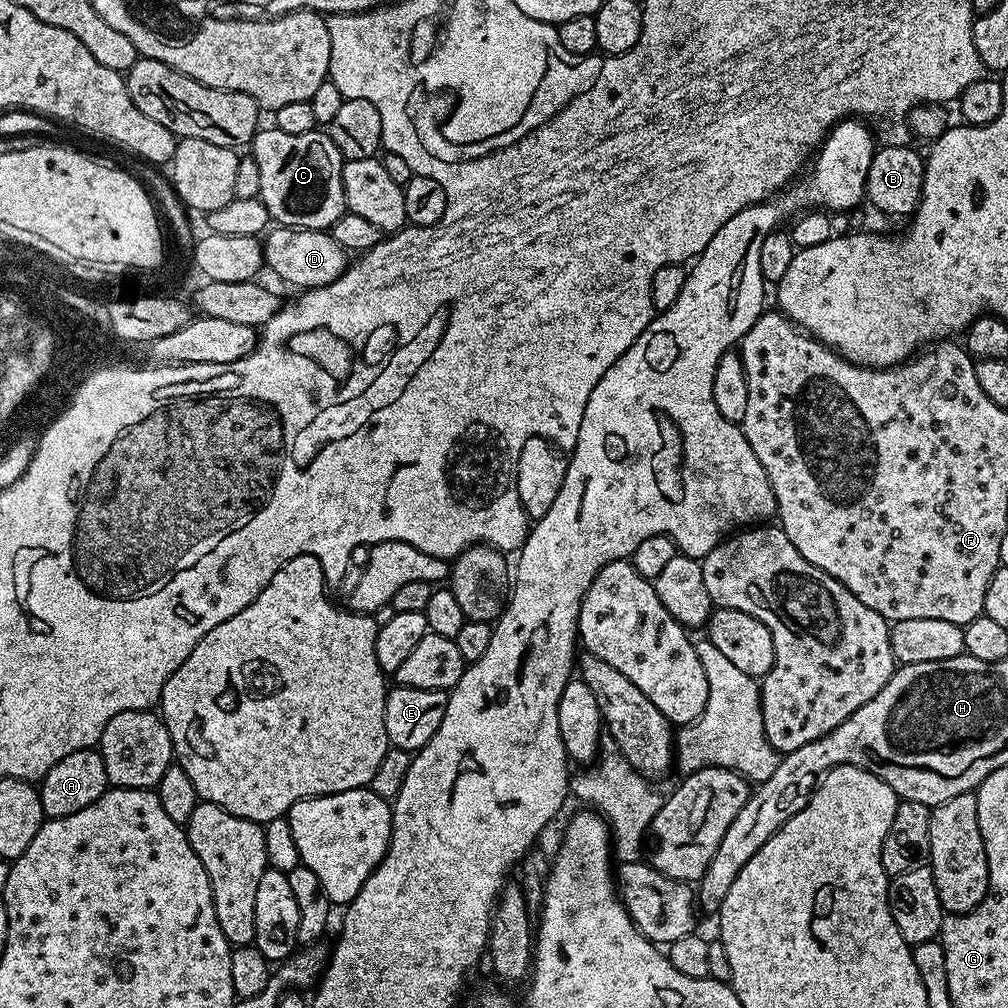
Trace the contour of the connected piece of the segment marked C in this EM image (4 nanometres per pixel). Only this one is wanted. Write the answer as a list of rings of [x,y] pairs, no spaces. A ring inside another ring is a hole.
[[[275,126],[261,127],[252,138],[250,154],[254,162],[258,162],[258,175],[262,182],[259,203],[264,204],[269,217],[277,225],[322,232],[331,229],[332,224],[344,215],[342,170],[345,159],[327,131],[286,134]]]

